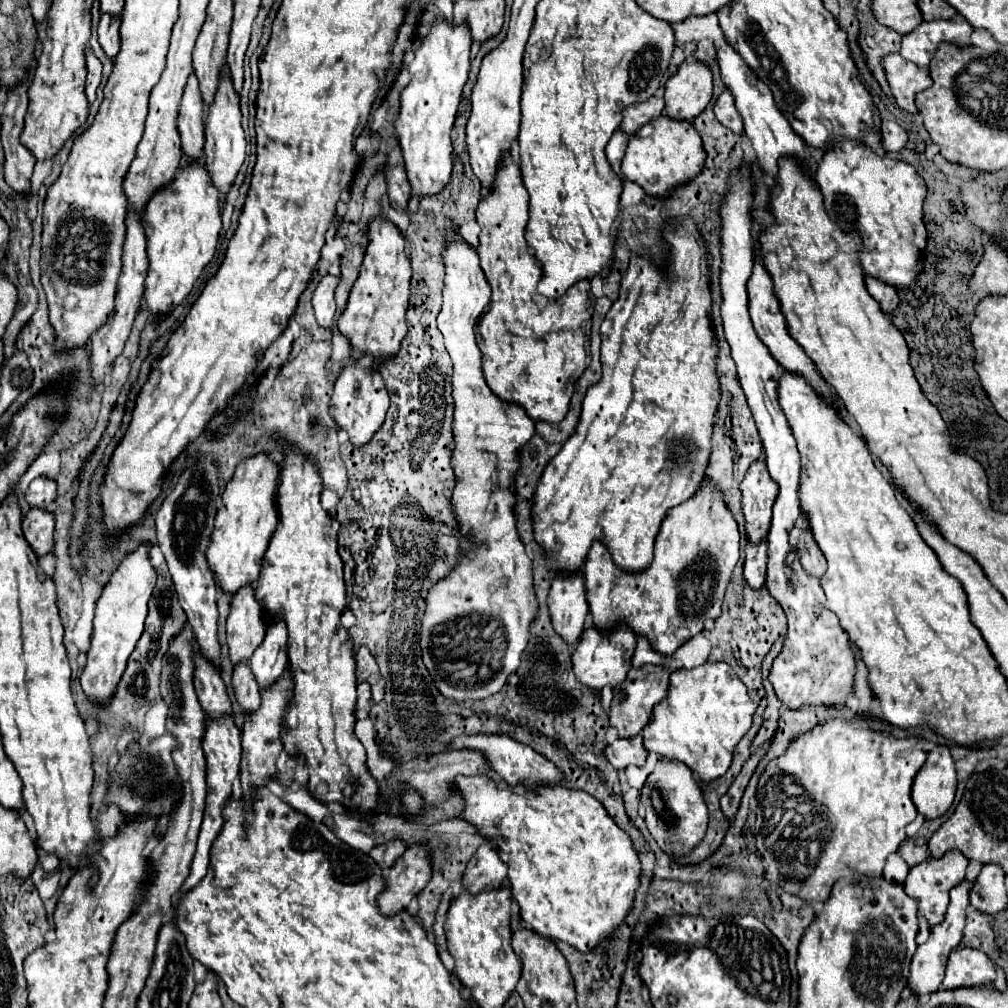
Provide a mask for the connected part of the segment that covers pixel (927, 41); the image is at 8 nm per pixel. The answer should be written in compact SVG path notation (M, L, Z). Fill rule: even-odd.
M953 17L947 21L925 21L915 27L911 33L903 35L901 39L901 55L907 61L913 61L921 69L929 69L929 61L935 55L935 49L941 41L955 41L955 43L971 43L971 25L961 17Z

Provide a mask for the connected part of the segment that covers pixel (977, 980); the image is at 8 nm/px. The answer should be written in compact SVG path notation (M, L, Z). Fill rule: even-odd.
M957 947L953 949L947 961L943 989L993 985L995 979L997 979L995 965L985 953L979 953L977 949Z

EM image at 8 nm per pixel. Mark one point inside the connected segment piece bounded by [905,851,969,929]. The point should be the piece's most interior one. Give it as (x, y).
(929, 884)

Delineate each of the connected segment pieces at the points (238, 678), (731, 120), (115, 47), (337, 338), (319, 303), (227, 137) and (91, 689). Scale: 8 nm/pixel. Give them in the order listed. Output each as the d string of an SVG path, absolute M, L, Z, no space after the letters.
M239 665L239 669L233 671L233 693L245 715L251 715L259 709L261 695L259 687L255 685L255 679L251 677L249 665Z
M723 91L715 105L713 105L713 111L715 111L715 117L727 127L731 129L733 133L741 133L743 131L743 121L741 121L741 115L739 111L735 109L735 103L733 103L733 97L729 91Z
M101 15L99 27L97 27L97 39L105 55L113 59L119 53L119 17Z
M333 329L333 357L331 357L331 361L347 361L349 353L351 353L349 341L337 329Z
M325 275L313 295L313 311L319 327L331 327L335 317L335 287L339 283L339 277Z
M223 71L223 85L219 85L215 101L211 103L211 109L205 119L205 169L211 177L213 187L219 191L219 201L225 201L239 169L245 159L245 135L241 127L241 107L239 107L239 95L231 89L229 73Z
M139 545L119 563L109 583L103 587L103 593L97 599L95 607L93 637L91 637L91 647L87 651L87 665L79 679L83 691L93 701L105 703L115 693L115 685L123 675L127 659L143 633L143 623L147 617L147 601L151 597L155 581L157 581L157 571L149 561L149 547Z

